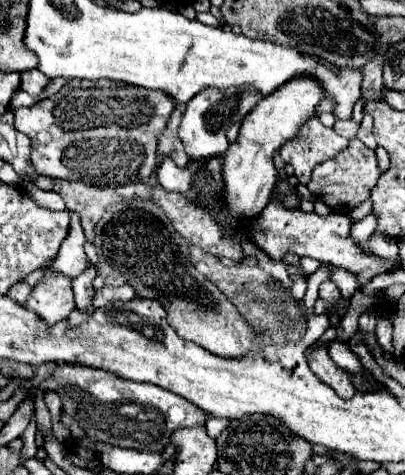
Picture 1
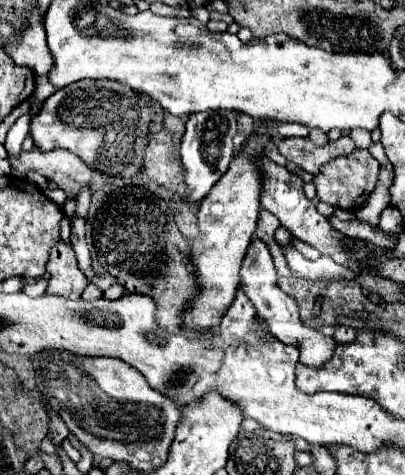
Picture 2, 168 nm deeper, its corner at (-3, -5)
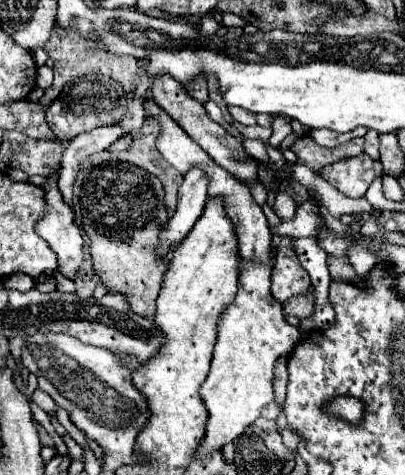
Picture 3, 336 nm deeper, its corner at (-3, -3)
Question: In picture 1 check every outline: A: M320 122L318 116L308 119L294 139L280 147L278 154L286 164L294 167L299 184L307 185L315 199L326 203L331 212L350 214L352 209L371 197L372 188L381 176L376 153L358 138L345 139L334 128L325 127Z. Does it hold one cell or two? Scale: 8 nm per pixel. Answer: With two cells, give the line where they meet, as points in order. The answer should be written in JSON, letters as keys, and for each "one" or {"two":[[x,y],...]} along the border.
{"A":{"two":[[349,140],[348,144],[341,151],[326,158],[311,171],[307,184]]}}

